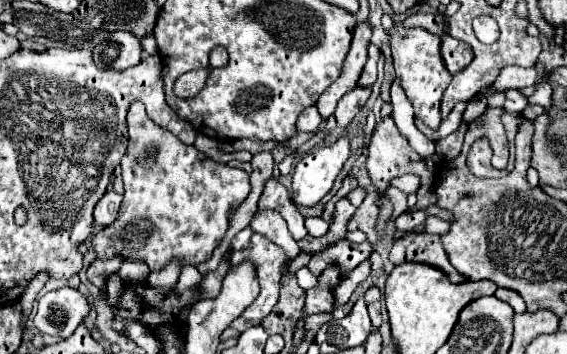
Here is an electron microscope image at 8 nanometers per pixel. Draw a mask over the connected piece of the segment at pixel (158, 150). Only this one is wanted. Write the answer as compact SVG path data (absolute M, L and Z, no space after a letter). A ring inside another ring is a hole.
M142 102L130 104L128 140L126 156L120 162L124 200L116 220L92 238L96 260L120 256L124 262L144 262L150 270L162 270L170 260L178 260L180 268L206 262L224 238L230 216L246 200L250 176L182 144L148 118Z

